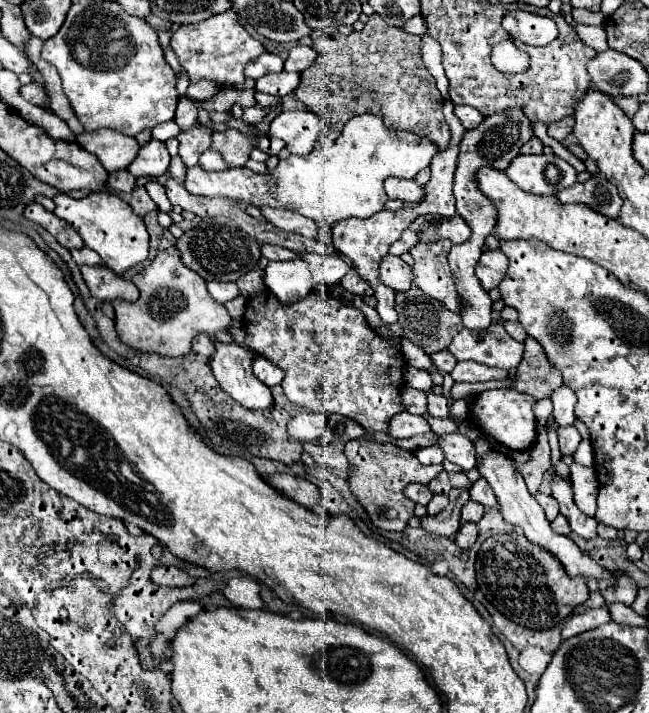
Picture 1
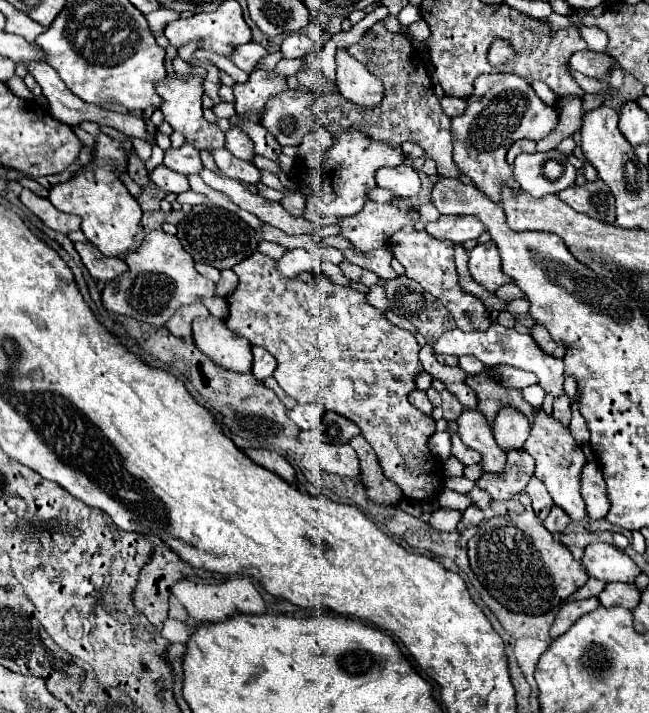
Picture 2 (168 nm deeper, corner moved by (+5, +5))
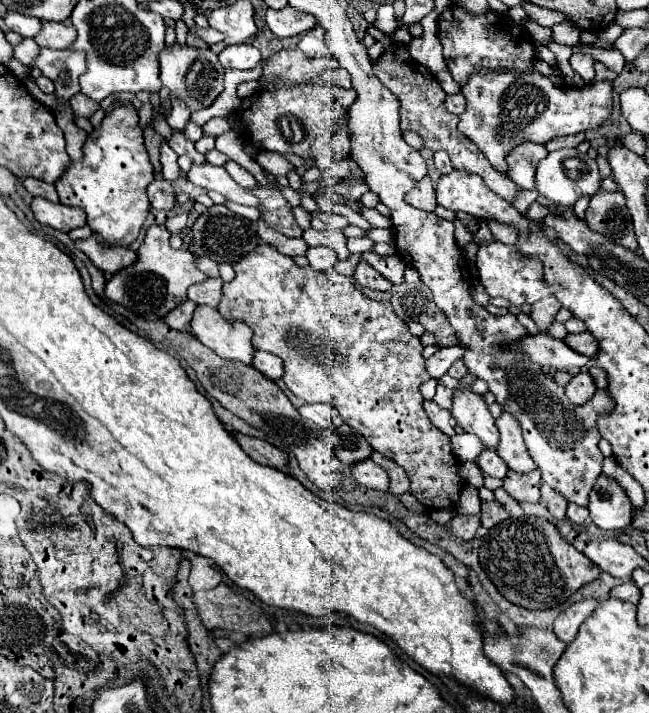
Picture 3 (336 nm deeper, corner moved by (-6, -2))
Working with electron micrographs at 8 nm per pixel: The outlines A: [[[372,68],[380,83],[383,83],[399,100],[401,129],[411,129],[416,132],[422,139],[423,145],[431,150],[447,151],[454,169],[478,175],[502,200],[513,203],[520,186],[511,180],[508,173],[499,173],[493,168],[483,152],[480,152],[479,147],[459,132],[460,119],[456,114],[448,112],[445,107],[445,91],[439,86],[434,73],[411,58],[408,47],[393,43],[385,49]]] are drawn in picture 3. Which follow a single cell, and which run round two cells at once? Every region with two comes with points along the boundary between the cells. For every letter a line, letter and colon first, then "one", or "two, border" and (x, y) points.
A: one

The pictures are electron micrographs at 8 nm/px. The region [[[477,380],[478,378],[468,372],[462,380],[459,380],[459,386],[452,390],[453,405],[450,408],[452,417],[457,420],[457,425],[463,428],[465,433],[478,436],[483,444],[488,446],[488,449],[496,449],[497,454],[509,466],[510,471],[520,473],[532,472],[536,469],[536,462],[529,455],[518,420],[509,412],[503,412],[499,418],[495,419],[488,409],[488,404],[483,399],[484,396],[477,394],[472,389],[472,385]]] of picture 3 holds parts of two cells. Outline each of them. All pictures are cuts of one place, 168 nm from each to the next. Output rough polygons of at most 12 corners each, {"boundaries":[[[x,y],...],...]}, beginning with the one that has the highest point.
{"boundaries":[[[470,372],[452,390],[450,411],[488,449],[499,443],[496,419]],[[509,412],[496,419],[497,454],[510,471],[535,470],[518,420]]]}

